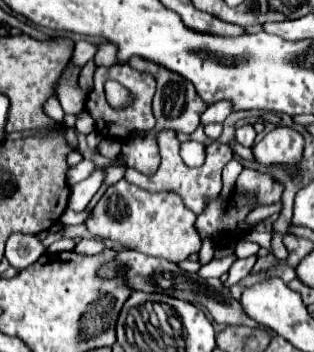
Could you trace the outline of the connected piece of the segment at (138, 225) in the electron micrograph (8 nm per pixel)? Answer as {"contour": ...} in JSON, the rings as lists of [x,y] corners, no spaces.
{"contour":[[[124,179],[104,191],[90,217],[86,219],[86,229],[94,237],[110,239],[126,249],[134,249],[152,257],[162,257],[172,263],[180,263],[192,253],[200,251],[196,215],[186,209],[176,193],[148,193]]]}

